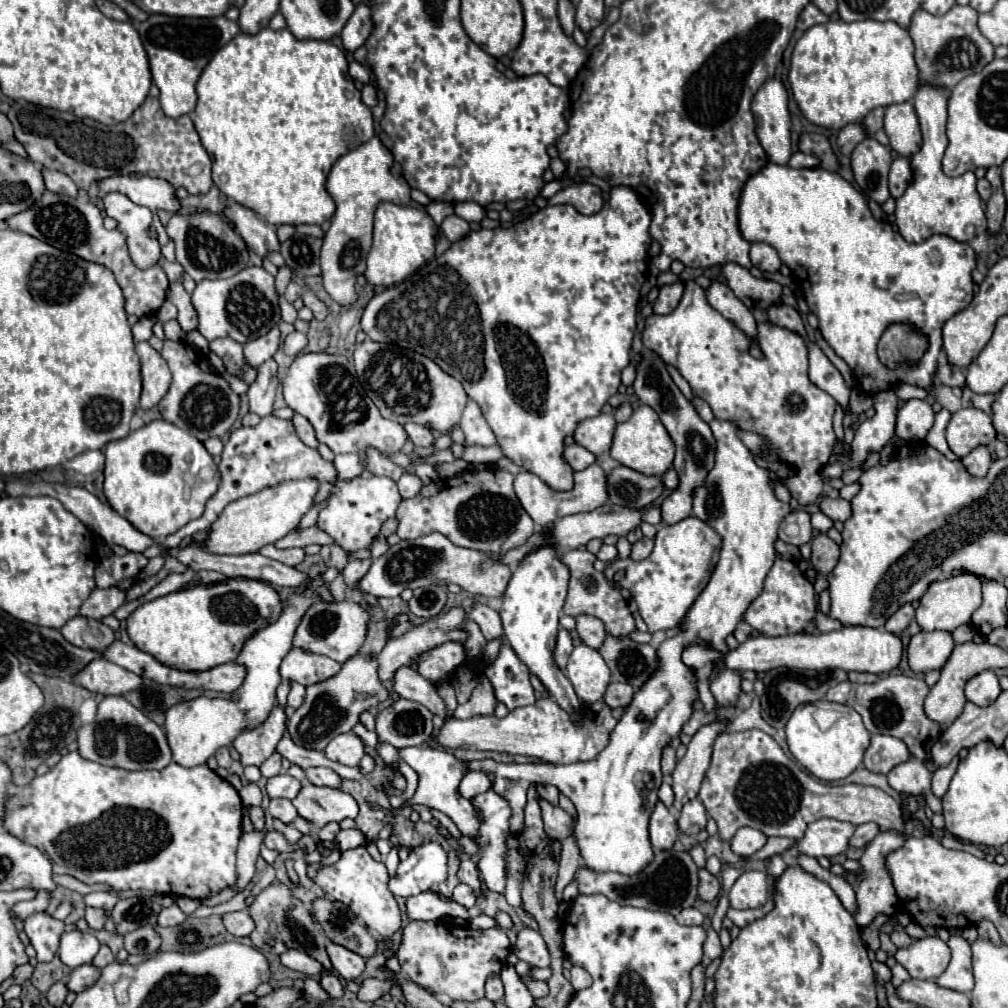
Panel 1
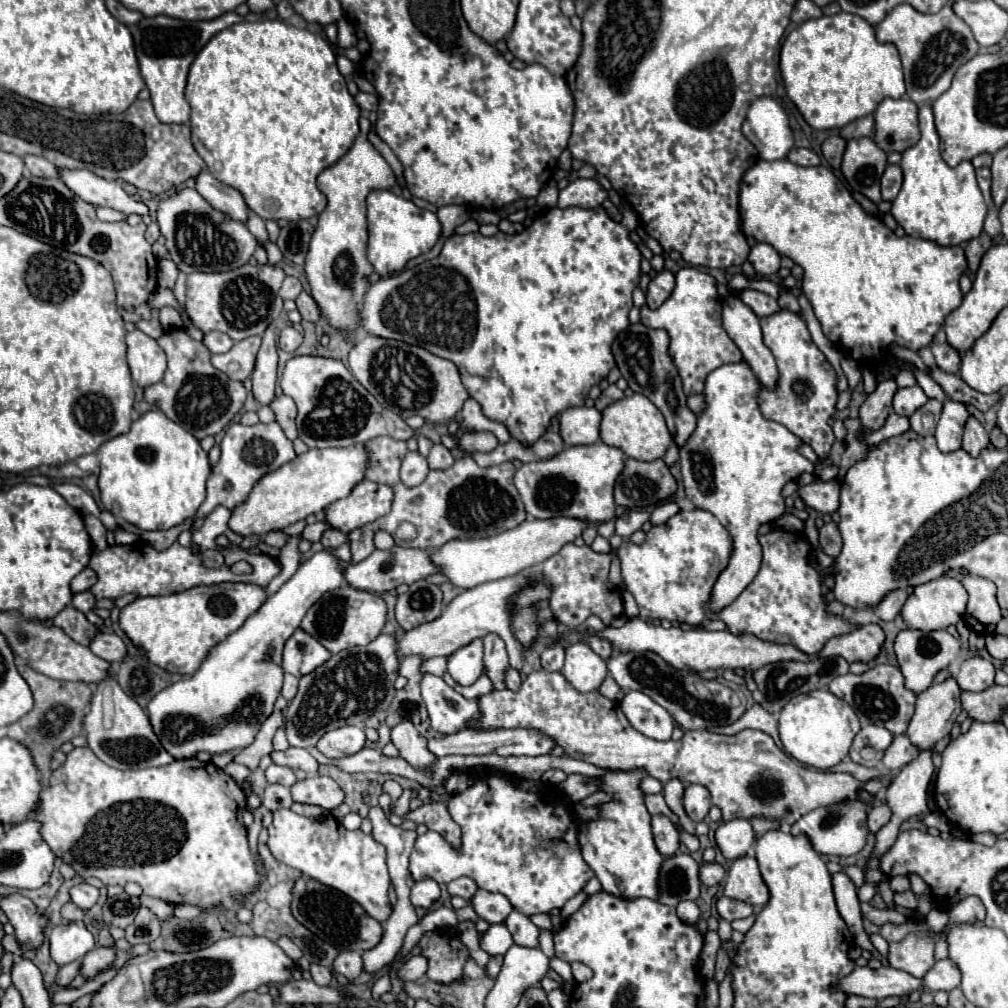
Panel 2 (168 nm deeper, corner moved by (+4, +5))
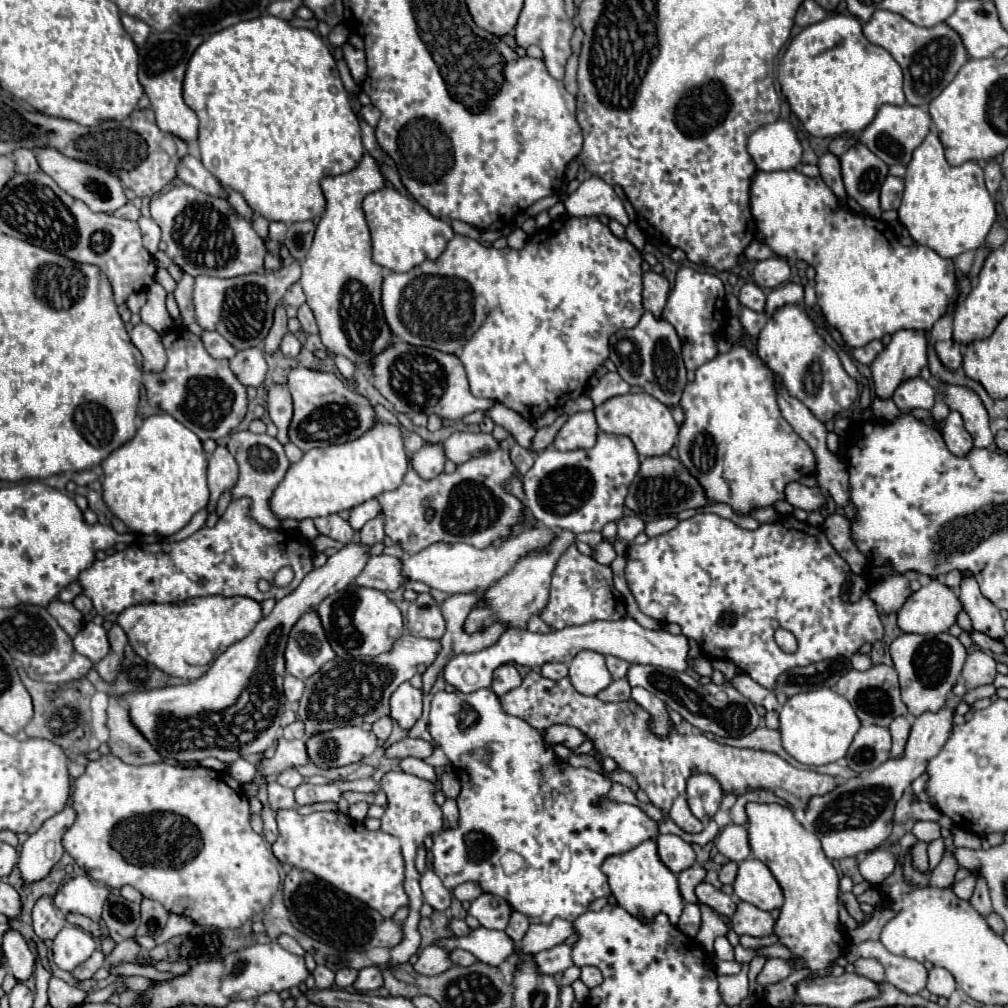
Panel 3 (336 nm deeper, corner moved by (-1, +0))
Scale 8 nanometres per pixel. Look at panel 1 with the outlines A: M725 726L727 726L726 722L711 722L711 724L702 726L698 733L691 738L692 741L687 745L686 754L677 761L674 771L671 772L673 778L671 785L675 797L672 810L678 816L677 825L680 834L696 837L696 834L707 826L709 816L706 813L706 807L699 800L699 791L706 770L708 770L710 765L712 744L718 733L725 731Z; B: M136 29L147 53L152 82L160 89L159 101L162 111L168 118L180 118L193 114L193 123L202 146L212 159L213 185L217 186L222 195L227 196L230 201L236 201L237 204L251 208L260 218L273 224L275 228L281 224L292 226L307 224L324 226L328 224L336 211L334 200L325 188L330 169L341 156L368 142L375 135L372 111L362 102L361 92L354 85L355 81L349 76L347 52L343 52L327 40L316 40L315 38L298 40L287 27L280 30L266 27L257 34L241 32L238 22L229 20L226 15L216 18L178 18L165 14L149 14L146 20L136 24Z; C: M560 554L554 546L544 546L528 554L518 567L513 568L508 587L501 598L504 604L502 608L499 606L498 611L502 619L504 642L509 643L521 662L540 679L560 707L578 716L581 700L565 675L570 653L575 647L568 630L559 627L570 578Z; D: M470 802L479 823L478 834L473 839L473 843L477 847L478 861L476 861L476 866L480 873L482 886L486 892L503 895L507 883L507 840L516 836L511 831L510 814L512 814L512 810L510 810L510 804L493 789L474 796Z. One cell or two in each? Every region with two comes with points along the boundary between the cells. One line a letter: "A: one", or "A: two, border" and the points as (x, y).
A: two, border (698, 797), (690, 799), (678, 814)
B: two, border (240, 32), (236, 33), (205, 64), (199, 73), (195, 83), (197, 98), (193, 114)
C: two, border (559, 627), (552, 656), (553, 662), (564, 671)
D: one

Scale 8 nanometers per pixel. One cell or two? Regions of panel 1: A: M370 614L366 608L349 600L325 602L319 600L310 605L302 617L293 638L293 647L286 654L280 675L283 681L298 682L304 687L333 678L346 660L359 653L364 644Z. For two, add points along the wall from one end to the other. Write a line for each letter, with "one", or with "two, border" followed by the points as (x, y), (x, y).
A: two, border (293, 647), (326, 655), (341, 664)

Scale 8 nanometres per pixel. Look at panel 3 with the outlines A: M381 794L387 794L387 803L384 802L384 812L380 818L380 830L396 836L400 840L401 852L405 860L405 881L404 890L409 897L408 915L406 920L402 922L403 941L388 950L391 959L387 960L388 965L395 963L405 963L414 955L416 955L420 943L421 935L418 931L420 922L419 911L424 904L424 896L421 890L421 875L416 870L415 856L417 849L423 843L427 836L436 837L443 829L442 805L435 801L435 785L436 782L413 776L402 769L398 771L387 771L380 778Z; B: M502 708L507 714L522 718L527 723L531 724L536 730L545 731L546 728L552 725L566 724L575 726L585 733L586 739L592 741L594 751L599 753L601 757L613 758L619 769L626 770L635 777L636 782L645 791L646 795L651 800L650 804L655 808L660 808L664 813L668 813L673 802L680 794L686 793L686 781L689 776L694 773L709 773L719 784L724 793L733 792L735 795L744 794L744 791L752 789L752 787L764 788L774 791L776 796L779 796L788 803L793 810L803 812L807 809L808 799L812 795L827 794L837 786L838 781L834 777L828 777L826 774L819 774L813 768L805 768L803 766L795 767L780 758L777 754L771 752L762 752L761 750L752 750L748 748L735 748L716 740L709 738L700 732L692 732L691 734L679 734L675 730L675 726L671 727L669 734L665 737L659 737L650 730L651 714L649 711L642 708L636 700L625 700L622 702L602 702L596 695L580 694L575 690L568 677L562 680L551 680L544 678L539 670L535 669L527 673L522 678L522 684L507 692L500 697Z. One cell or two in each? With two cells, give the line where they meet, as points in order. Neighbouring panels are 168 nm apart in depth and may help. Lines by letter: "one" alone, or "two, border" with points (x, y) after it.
A: one
B: one

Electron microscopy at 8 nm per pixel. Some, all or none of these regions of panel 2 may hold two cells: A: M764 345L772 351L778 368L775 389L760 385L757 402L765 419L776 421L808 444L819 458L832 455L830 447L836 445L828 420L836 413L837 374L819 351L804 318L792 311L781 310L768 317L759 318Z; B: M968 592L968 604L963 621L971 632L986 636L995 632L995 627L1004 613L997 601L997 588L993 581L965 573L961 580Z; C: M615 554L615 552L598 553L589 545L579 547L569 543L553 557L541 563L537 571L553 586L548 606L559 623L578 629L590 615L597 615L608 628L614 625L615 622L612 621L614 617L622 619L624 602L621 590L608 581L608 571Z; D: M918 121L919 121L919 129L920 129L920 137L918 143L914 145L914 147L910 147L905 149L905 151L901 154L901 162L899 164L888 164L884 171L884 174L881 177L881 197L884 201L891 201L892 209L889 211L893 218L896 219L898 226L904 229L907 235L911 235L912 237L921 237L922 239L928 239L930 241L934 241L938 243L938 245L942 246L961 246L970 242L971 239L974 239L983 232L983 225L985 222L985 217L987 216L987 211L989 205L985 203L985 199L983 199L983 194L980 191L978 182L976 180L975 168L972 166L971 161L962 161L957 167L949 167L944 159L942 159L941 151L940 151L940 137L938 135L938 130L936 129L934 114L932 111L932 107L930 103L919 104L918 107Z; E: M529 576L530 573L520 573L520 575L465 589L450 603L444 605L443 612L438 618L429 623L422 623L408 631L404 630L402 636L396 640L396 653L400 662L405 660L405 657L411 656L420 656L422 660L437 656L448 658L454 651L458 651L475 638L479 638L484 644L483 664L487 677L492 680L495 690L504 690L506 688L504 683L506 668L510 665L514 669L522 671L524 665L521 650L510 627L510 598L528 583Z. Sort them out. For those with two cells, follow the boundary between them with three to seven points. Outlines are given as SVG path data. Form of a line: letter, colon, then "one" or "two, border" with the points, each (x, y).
A: one
B: one
C: one
D: two, border (899, 164), (902, 171), (902, 181), (897, 195), (892, 201)
E: two, border (480, 639), (487, 632), (495, 632), (504, 642), (507, 659), (510, 664)

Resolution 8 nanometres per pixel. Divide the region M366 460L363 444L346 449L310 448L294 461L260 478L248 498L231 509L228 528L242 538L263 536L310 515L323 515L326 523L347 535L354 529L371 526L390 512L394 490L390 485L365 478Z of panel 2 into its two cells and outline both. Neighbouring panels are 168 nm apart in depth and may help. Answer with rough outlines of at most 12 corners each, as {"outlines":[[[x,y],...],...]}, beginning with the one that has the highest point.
{"outlines":[[[363,444],[310,448],[231,509],[239,537],[320,516],[365,478]],[[362,479],[324,508],[350,534],[390,512],[390,485]]]}

